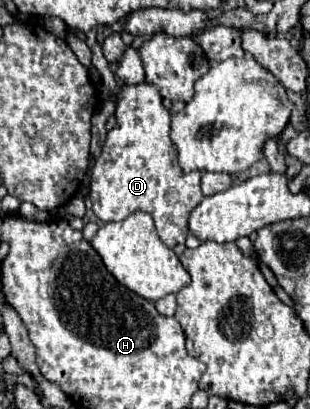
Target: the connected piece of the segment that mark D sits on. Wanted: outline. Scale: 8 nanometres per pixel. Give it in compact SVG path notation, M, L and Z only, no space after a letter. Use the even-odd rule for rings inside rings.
M123 85L119 99L117 99L117 125L107 133L107 139L103 143L101 155L95 159L91 167L91 203L93 203L93 213L101 221L121 221L127 215L135 211L145 211L153 217L157 233L161 241L167 247L175 247L177 243L185 243L189 229L187 229L187 219L189 213L201 203L203 193L199 187L201 173L183 173L179 163L177 163L177 149L169 137L169 123L171 123L171 113L163 107L159 91L149 85Z

